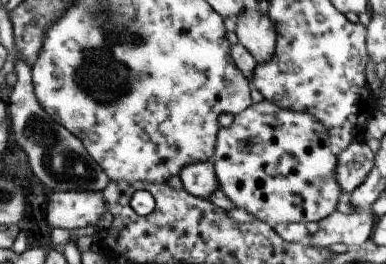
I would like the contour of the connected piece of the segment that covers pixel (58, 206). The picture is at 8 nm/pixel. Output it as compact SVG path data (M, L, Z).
M63 191L54 192L48 196L47 221L53 228L67 229L69 232L76 228L96 226L105 211L109 211L101 192L95 191Z

